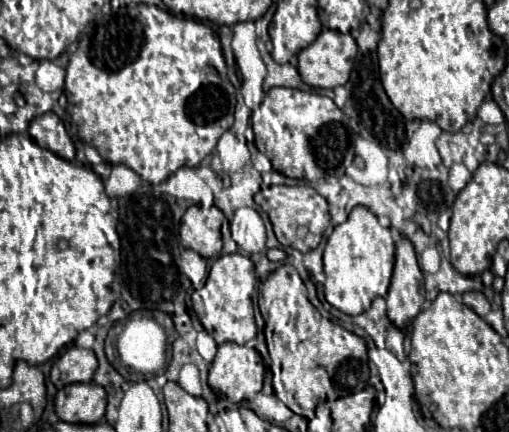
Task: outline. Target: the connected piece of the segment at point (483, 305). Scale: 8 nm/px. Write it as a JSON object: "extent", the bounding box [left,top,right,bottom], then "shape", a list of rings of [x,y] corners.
{"extent":[463,292,491,316],"shape":[[[465,292],[465,294],[463,294],[463,302],[465,302],[469,308],[473,308],[479,316],[485,316],[485,314],[491,310],[487,298],[485,298],[481,292]]]}

